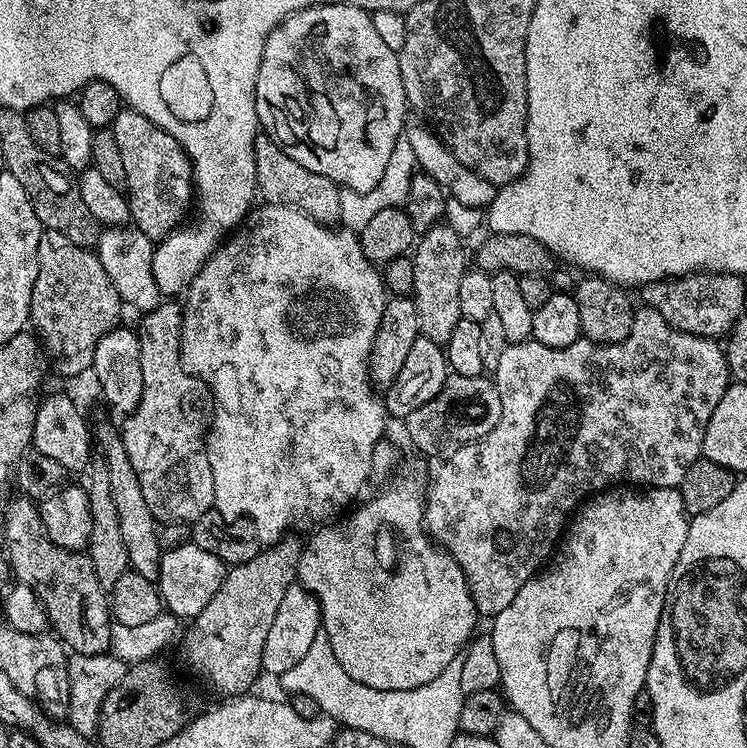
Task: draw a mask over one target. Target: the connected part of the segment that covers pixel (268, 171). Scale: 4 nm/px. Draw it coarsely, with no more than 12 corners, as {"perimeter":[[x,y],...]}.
{"perimeter":[[266,134],[255,140],[257,191],[329,226],[342,191],[294,162]]}

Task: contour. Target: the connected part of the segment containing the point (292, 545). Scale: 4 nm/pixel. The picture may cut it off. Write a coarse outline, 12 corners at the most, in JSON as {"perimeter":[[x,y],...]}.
{"perimeter":[[302,540],[225,571],[184,636],[220,698],[253,691]]}

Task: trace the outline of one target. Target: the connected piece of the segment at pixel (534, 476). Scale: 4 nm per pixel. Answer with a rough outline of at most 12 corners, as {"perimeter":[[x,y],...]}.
{"perimeter":[[636,308],[621,344],[504,346],[498,426],[428,535],[502,614],[623,476],[679,488],[725,349]]}

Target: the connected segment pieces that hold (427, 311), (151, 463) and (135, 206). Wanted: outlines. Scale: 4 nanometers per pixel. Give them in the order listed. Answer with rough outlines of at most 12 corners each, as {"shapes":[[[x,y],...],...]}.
{"shapes":[[[447,222],[414,244],[420,335],[447,345],[462,319],[465,237]],[[184,309],[139,317],[122,435],[160,522],[214,508],[212,392],[182,366]],[[110,125],[131,223],[159,242],[194,204],[192,163],[166,130]]]}

